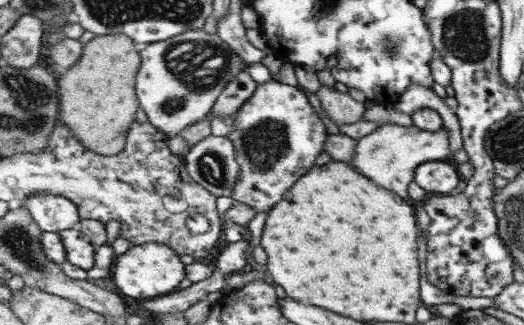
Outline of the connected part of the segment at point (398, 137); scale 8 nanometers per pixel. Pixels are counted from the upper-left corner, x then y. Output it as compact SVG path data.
M383 123L358 140L356 155L350 163L380 188L395 192L405 199L408 197L407 185L413 180L416 168L423 163L445 160L449 154L448 130L445 127L429 132L413 125Z

